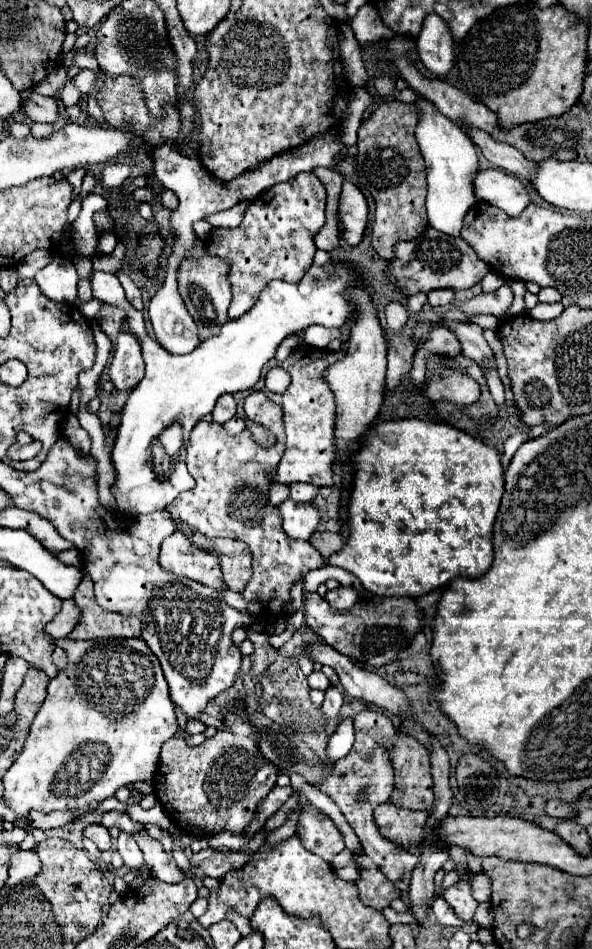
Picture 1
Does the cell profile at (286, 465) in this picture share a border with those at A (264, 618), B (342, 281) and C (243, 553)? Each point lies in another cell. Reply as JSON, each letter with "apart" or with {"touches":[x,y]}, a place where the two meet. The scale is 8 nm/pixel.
{"A":{"touches":[279,462]},"B":{"touches":[266,363]},"C":"apart"}

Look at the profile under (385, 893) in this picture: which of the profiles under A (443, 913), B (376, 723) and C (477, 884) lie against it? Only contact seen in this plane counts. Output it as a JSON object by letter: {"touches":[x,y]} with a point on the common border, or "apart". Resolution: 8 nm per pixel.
{"A":"apart","B":{"touches":[385,876]},"C":"apart"}

